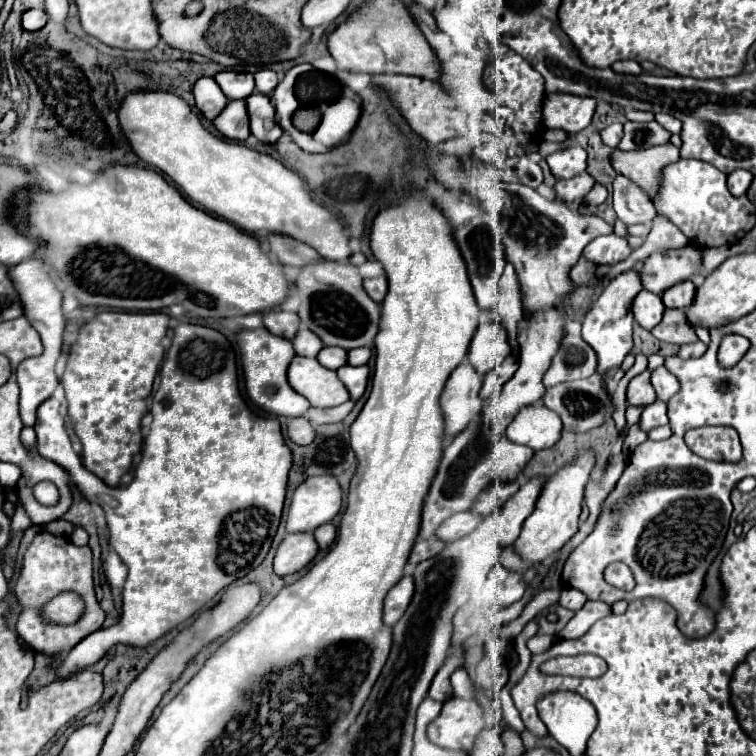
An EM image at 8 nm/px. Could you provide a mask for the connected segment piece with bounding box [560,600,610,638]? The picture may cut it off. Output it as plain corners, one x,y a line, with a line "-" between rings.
586,602
578,612
576,616
566,624
566,628
560,632
560,638
576,638
576,636
582,636
590,630
590,626
608,616
610,614
610,606
604,604
604,602

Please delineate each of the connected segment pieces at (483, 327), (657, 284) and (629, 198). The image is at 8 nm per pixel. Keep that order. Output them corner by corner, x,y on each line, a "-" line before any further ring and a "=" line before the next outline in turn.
480,324
468,350
468,360
474,364
478,374
488,374
490,370
498,368
504,358
510,354
506,330
496,324
=
688,244
686,248
680,248
680,250
670,250
664,254
660,254
660,252
652,254
650,258
646,258
646,262
638,270
638,274
640,274
640,282
642,282
644,290
650,290
654,294
662,294
662,290
674,286
674,282
688,280
698,266
700,266
700,248
696,244
=
618,176
614,180
614,210
628,226
652,222
656,216
648,194
626,176

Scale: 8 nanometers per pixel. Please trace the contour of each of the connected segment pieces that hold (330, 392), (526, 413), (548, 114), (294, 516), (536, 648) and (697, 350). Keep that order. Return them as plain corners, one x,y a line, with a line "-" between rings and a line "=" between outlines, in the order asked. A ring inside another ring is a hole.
296,356
288,368
288,382
298,394
306,396
314,408
332,408
350,400
336,372
320,366
316,358
=
524,406
516,412
510,426
506,428
506,436
512,442
530,446
534,450
552,448
562,438
562,420
554,410
540,406
=
546,94
542,106
542,124
550,128
562,128
566,132
584,130
594,114
596,100
564,94
=
308,478
292,498
286,530
288,534
314,532
318,526
332,522
342,508
342,492
336,478
=
536,634
536,636
532,636
532,638
528,640
528,648
530,648
530,652
532,652
532,654
540,654
540,652
544,652
546,648
550,648
550,646
552,646
552,642
554,642
554,638
552,638
552,636
=
694,342
694,344
684,344
684,346
680,346
678,356
680,356
682,360
688,360
688,358
698,358
698,356
702,356
704,352
706,352
706,344

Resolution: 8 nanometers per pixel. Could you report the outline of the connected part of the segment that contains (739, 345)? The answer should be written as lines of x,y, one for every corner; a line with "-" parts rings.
726,334
726,336
738,336
738,340
724,338
721,341
717,358
722,368
734,368
742,360
742,356
748,352
750,340
742,334

